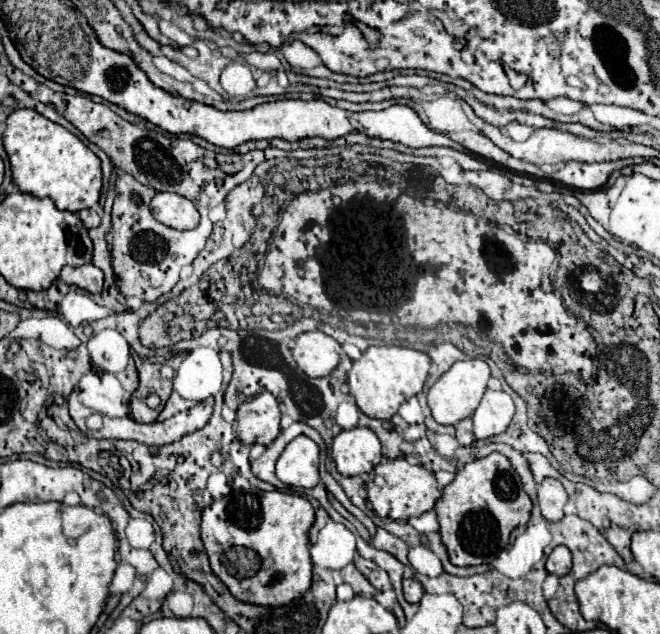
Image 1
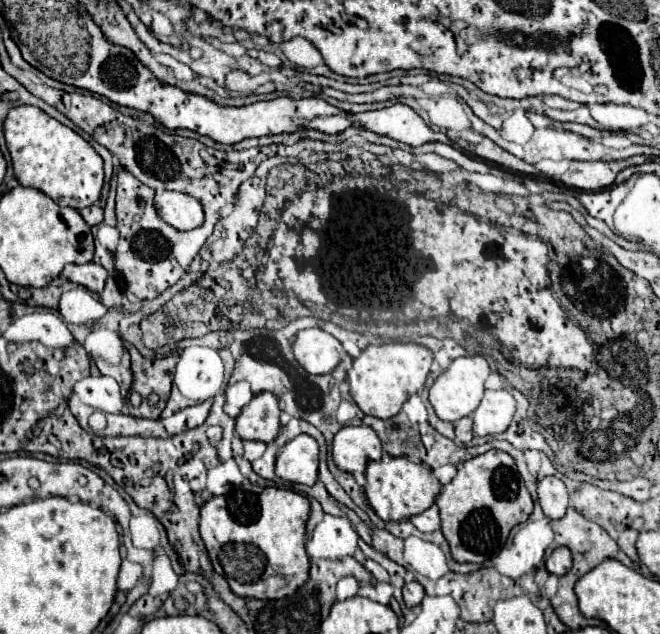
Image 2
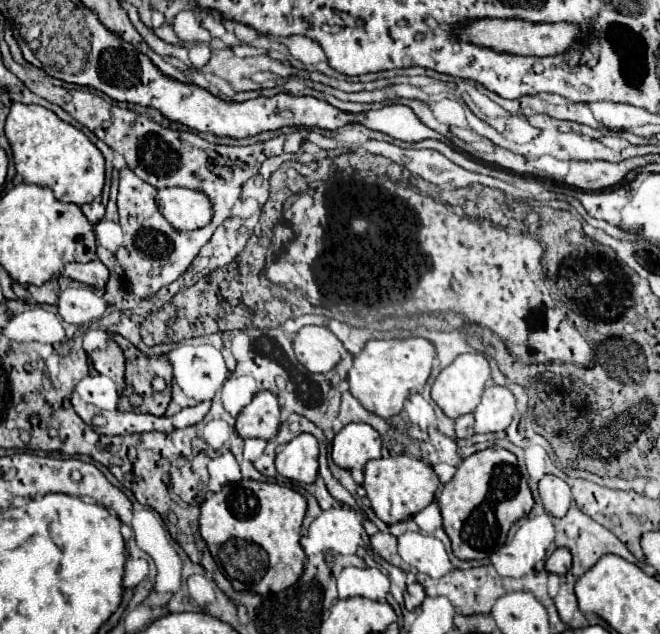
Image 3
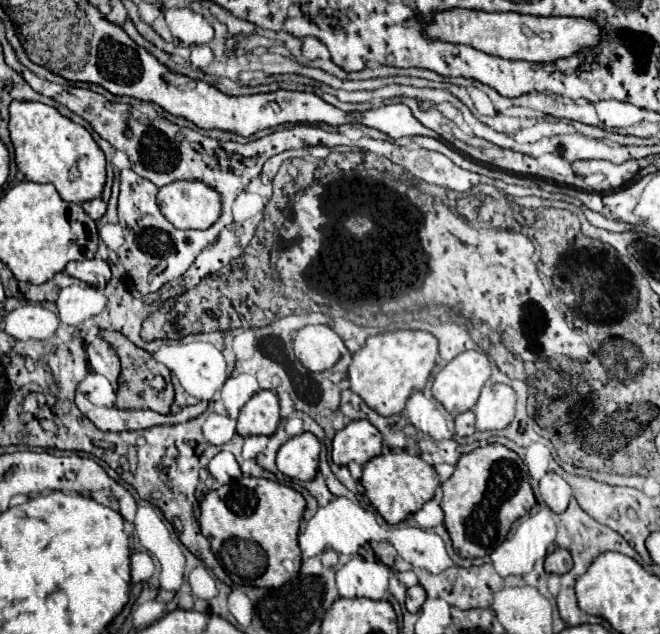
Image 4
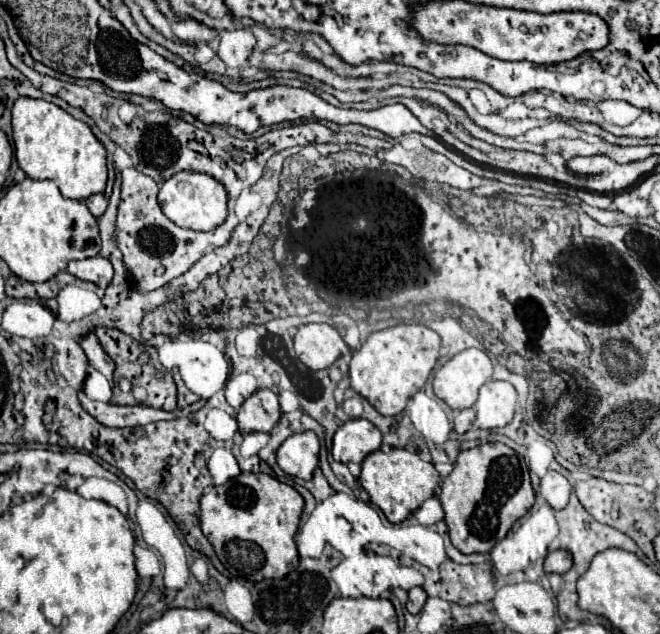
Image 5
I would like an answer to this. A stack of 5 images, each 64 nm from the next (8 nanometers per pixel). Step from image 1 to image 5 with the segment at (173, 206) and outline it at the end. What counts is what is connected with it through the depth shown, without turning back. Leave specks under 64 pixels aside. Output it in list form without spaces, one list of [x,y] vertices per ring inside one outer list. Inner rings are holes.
[[[182,170],[174,174],[172,178],[164,180],[160,186],[158,202],[162,206],[162,212],[180,228],[190,230],[214,230],[220,226],[228,216],[228,192],[220,180],[206,172],[196,170]]]

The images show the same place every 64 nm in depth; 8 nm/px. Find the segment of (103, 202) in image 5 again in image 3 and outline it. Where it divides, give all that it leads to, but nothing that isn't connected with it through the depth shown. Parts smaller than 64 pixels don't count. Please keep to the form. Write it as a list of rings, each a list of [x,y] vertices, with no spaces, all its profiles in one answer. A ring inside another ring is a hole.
[[[102,202],[84,204],[84,206],[82,206],[82,212],[84,212],[84,216],[86,216],[92,224],[96,224],[96,222],[100,222],[100,220],[104,218],[104,204],[102,204]]]

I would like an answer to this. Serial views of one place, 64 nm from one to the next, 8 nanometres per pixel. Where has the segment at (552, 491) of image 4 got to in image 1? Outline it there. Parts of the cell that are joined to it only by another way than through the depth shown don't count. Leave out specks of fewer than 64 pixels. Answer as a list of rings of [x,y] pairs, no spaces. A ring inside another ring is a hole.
[[[546,478],[538,486],[538,502],[540,502],[542,516],[550,522],[558,522],[564,516],[564,506],[568,502],[568,494],[562,482],[556,478]]]

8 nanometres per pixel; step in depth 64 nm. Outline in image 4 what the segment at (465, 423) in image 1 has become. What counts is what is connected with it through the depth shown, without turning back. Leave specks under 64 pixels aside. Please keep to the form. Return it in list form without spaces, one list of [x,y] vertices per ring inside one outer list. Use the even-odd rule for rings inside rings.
[[[472,410],[458,414],[454,420],[456,420],[456,434],[458,436],[468,436],[474,432],[474,412]]]

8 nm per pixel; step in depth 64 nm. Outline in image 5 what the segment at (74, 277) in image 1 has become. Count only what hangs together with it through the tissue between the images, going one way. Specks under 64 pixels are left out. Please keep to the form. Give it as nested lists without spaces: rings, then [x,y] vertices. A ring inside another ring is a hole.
[[[102,256],[72,260],[68,264],[68,272],[74,274],[76,278],[80,278],[80,280],[94,282],[98,288],[106,288],[112,282],[112,276],[114,276],[114,268],[112,268],[110,260],[106,260]]]

